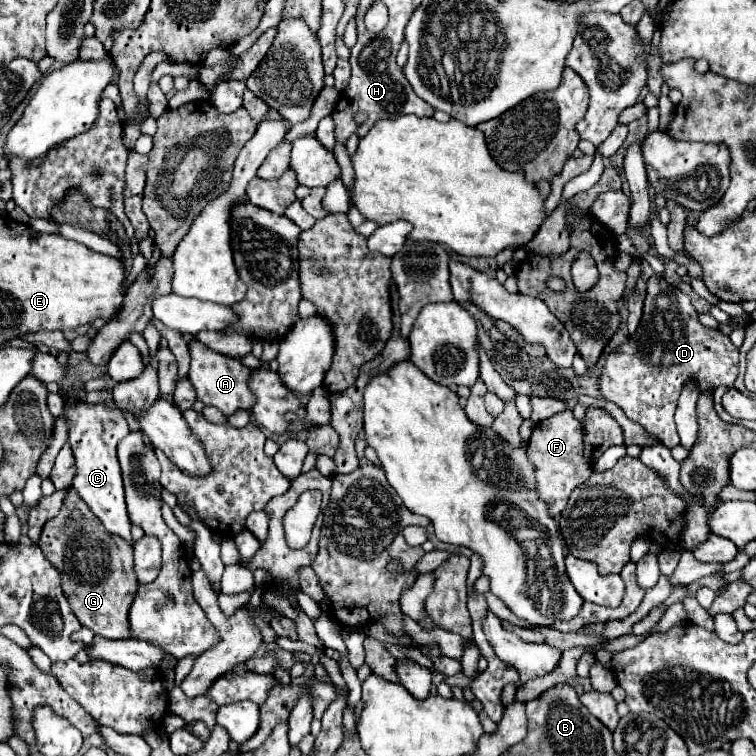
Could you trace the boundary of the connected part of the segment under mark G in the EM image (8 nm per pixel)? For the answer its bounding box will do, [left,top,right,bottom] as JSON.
[39,487,137,639]

